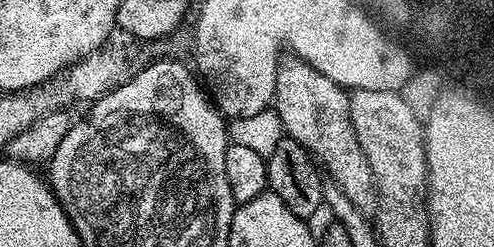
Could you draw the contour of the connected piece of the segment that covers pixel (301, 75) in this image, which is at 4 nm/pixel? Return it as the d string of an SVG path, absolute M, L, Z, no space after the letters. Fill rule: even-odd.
M287 53L280 58L279 67L275 70L273 109L283 122L284 132L303 146L326 172L330 182L336 183L341 193L345 193L345 197L349 197L361 213L371 217L377 209L377 193L373 173L369 173L369 161L365 153L361 153L361 145L357 145L357 133L349 113L350 104L344 88L329 81L325 73L313 69L298 55Z

